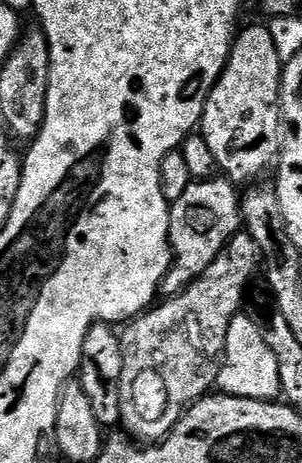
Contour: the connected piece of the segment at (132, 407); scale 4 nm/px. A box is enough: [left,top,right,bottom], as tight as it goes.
[120,232,262,444]

